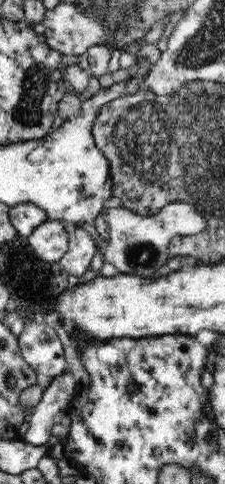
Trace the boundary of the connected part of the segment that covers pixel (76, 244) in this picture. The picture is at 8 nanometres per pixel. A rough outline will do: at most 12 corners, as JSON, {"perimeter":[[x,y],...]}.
{"perimeter":[[77,228],[68,234],[62,270],[81,277],[91,268],[96,243]]}

